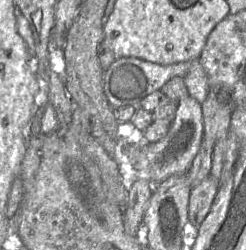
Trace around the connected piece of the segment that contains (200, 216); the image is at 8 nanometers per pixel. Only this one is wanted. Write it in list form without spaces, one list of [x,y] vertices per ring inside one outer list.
[[[211,175],[190,190],[188,217],[191,224],[198,229],[208,215],[213,199],[218,190],[218,181]]]

